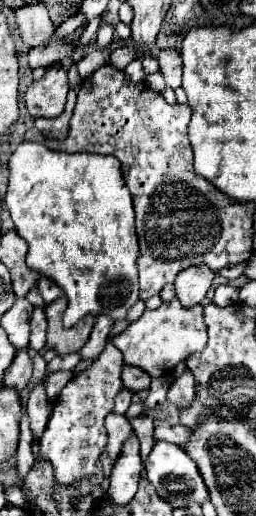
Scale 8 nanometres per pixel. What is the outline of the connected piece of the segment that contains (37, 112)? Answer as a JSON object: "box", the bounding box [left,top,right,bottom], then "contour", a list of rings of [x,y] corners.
{"box":[23,68,69,118],"contour":[[[47,68],[43,78],[33,80],[25,90],[23,100],[33,118],[57,118],[65,108],[65,96],[69,92],[67,72],[63,68]]]}

